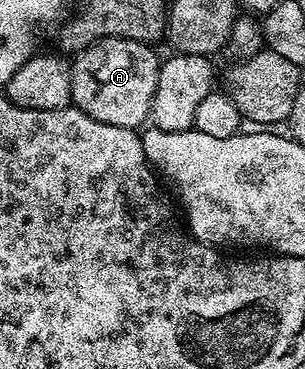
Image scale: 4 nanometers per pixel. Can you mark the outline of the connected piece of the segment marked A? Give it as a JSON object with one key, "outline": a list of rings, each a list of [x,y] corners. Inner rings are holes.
{"outline":[[[120,36],[95,40],[76,53],[70,63],[72,105],[105,125],[136,129],[139,124],[145,124],[150,115],[161,63],[155,50],[140,40]]]}

